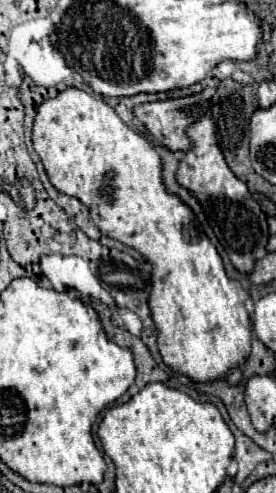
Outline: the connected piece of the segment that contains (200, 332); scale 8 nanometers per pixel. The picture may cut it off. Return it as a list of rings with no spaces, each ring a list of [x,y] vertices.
[[[67,87],[55,99],[39,105],[33,123],[33,149],[41,157],[45,173],[57,191],[77,197],[91,211],[91,219],[103,235],[133,247],[153,265],[149,309],[157,327],[157,345],[163,363],[193,381],[221,379],[231,367],[241,365],[251,353],[251,321],[245,309],[249,291],[227,275],[219,251],[195,221],[191,207],[167,191],[161,175],[163,159],[157,149],[141,133],[127,127],[101,97],[77,87]]]

